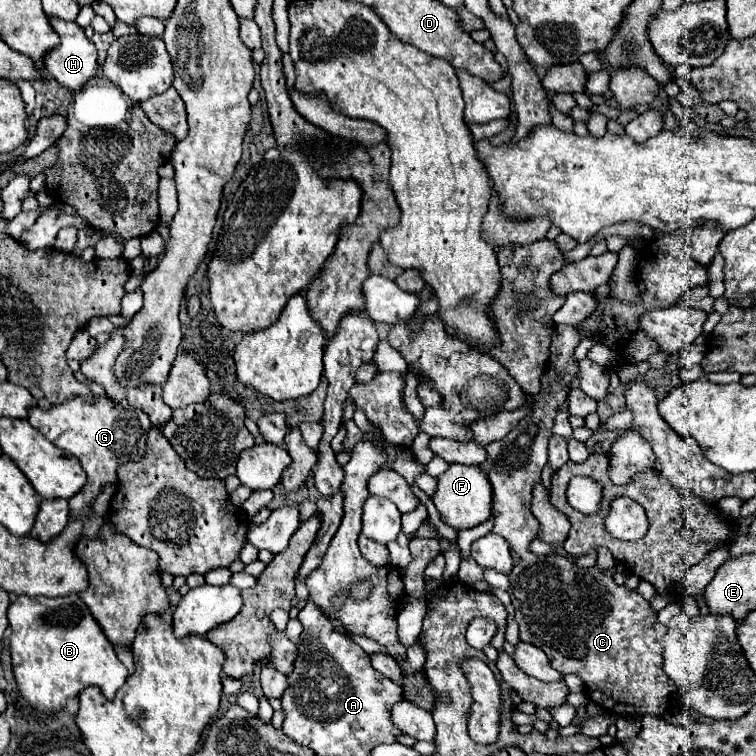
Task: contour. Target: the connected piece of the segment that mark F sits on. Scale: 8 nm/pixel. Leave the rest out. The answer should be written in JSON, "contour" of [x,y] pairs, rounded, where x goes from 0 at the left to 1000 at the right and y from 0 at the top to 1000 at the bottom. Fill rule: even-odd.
{"contour":[[[595,614],[595,619],[579,630],[579,646],[571,664],[582,675],[585,688],[601,701],[624,698],[651,683],[651,640],[646,640],[646,630],[635,616]]]}

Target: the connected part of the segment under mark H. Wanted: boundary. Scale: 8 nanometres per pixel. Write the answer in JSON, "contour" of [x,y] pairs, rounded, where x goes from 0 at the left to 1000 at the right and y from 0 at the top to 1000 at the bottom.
{"contour":[[[66,26],[79,48],[79,61],[58,77],[58,90],[77,106],[77,111],[106,119],[116,106],[132,98],[127,82],[127,61],[114,50],[101,29]]]}

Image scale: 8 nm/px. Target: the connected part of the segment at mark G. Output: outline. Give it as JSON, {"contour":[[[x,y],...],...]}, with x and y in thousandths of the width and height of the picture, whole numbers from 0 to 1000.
{"contour":[[[98,524],[63,542],[56,542],[50,537],[42,540],[37,558],[48,569],[53,569],[58,579],[71,590],[106,608],[116,638],[101,656],[93,659],[93,683],[111,688],[111,709],[127,712],[132,696],[138,693],[138,685],[122,683],[119,667],[132,653],[138,640],[153,638],[153,619],[164,608],[183,608],[190,601],[193,571],[201,563],[196,548],[190,548],[185,540],[175,540],[169,529],[151,532],[143,524],[124,524],[124,532],[116,532],[106,524]]]}

